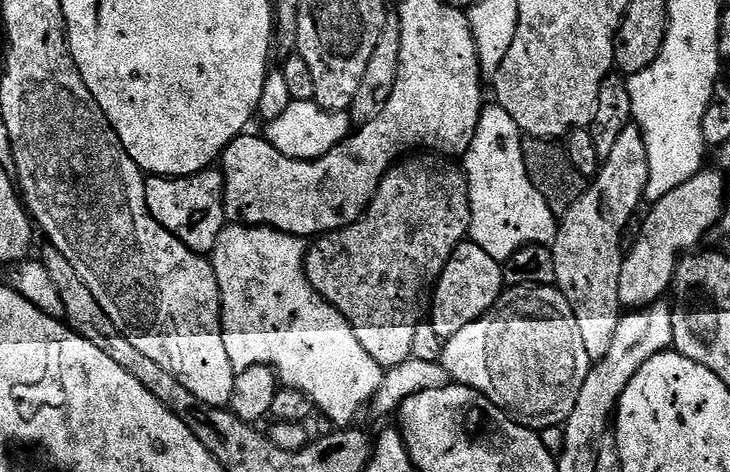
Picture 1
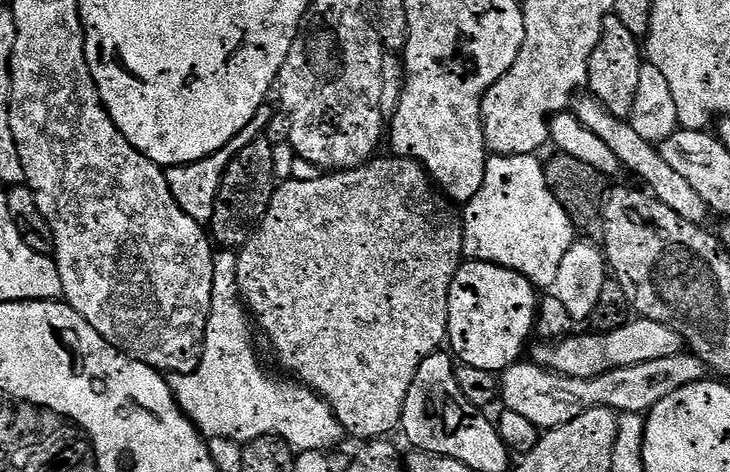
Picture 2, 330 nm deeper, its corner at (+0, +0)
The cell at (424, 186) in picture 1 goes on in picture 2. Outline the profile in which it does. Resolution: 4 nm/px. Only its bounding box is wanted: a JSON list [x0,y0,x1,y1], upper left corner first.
[236,155,465,442]

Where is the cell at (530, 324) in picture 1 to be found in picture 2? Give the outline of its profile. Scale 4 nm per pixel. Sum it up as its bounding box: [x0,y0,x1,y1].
[531,318,686,379]

